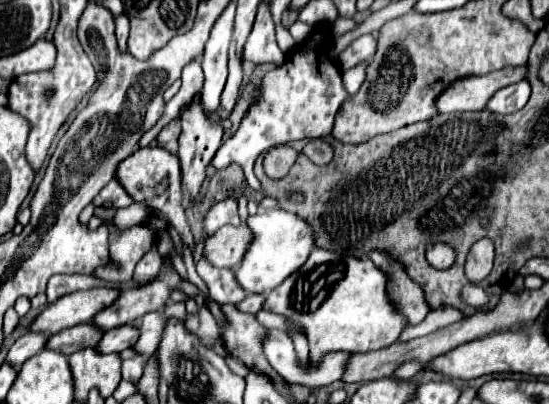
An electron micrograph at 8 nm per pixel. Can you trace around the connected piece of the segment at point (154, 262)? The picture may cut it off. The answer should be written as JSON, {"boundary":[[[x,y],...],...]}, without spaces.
{"boundary":[[[159,250],[147,252],[147,256],[143,256],[143,260],[135,266],[133,278],[135,278],[137,282],[147,282],[147,280],[151,280],[153,276],[157,276],[157,272],[161,270],[161,264],[163,264],[163,260],[161,260]]]}

